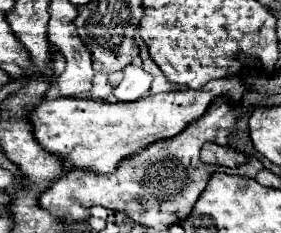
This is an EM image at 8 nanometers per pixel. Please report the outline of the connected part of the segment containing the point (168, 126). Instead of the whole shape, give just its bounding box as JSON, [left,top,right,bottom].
[28,78,244,174]

